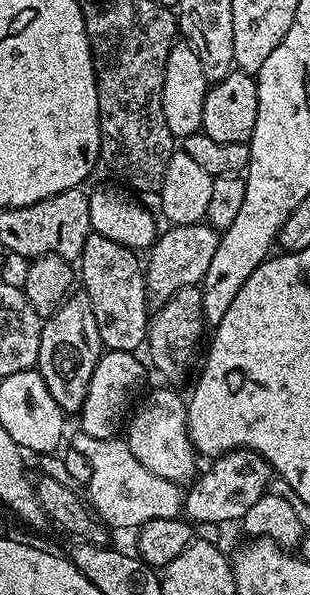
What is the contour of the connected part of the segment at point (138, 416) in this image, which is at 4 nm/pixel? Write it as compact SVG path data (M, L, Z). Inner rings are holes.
M157 389L154 393L147 393L144 394L145 402L143 397L140 404L132 410L127 421L129 449L147 471L161 477L163 482L185 480L188 482L198 472L199 457L189 438L186 398L172 393L169 389ZM189 476L191 477L188 479Z

